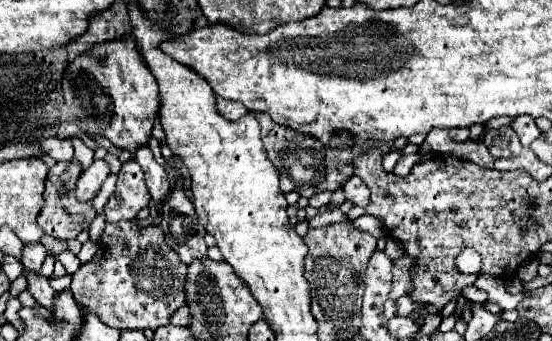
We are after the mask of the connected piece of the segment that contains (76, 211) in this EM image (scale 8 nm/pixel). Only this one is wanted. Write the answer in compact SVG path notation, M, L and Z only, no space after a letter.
M70 160L70 162L58 162L50 172L48 172L48 180L46 180L46 190L44 190L44 208L38 216L38 226L46 232L52 234L56 238L62 240L70 240L76 238L82 230L88 230L90 222L98 216L96 210L92 208L90 202L78 202L74 198L74 190L76 190L76 180L82 172L82 166L78 160Z

